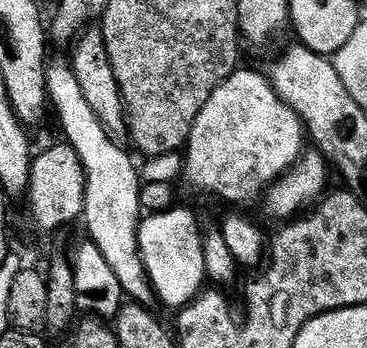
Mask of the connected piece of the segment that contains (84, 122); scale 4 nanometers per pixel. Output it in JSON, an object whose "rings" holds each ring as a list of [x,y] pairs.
{"rings":[[[69,65],[52,66],[46,70],[46,81],[48,83],[48,102],[56,109],[56,118],[60,121],[60,126],[64,129],[63,137],[74,148],[78,160],[84,169],[84,213],[82,223],[88,229],[87,237],[106,256],[106,264],[110,264],[110,269],[114,276],[118,276],[118,284],[122,284],[125,295],[131,301],[141,304],[148,304],[153,301],[154,295],[152,285],[148,282],[148,273],[144,270],[144,265],[140,259],[140,245],[136,243],[136,228],[140,225],[142,211],[140,209],[140,183],[142,181],[137,163],[132,163],[132,158],[120,147],[121,143],[115,138],[111,138],[102,128],[98,116],[86,104],[82,96],[82,88],[78,88],[78,80],[74,80],[74,72]]]}

